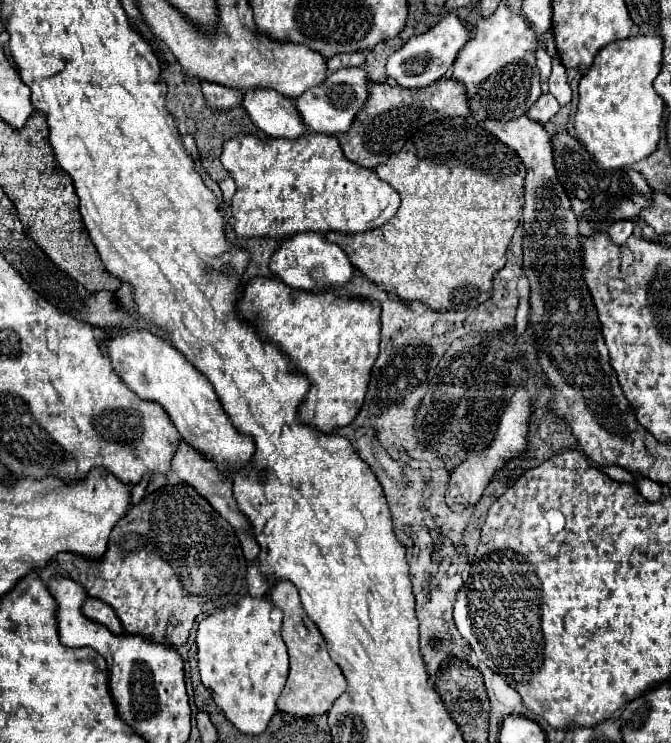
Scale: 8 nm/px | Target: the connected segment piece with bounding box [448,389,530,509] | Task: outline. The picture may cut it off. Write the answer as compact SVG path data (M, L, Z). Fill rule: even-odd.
M524 389L516 391L516 397L508 401L508 407L504 409L504 415L500 419L500 427L496 429L496 439L490 443L484 453L468 453L468 459L456 467L450 475L450 485L448 485L448 505L452 509L462 509L468 505L476 505L478 499L482 497L486 485L490 483L492 475L510 459L520 455L526 449L526 435L528 435L528 417L530 417L530 397Z

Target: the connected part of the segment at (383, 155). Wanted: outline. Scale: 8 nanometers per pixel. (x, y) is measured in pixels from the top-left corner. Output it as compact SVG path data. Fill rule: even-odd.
M444 77L420 89L404 89L390 83L372 83L368 107L364 107L364 111L356 117L352 131L348 131L348 135L338 135L338 139L344 155L350 161L366 169L374 169L376 165L384 163L392 153L400 151L402 145L412 137L412 133L422 125L444 117L466 117L468 113L470 109L466 105L464 85L454 79Z

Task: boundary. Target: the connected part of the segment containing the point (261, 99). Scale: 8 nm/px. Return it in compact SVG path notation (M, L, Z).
M272 89L244 93L242 107L248 111L252 123L270 137L300 139L308 133L292 99Z

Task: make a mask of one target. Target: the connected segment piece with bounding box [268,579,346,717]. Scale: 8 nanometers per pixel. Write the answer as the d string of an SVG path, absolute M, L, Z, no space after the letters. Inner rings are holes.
M284 579L274 581L268 591L268 599L272 603L276 603L276 607L282 609L282 613L284 613L282 639L284 639L284 643L288 647L288 655L290 655L290 675L288 675L288 683L278 699L278 709L284 713L290 713L290 715L300 715L300 717L322 715L332 707L332 703L340 697L340 693L346 691L346 679L344 679L340 667L330 659L328 651L326 651L326 641L324 641L322 633L318 631L316 623L302 609L294 583L284 581Z

